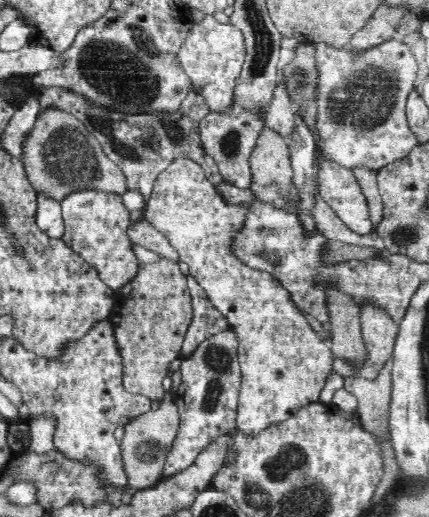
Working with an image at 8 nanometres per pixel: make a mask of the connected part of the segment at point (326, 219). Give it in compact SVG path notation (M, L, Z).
M318 196L316 206L314 206L314 214L310 215L295 215L299 217L299 221L303 226L305 232L314 232L317 230L328 238L334 238L343 243L351 245L360 245L360 247L368 247L373 249L374 253L386 254L384 249L377 247L377 239L368 234L358 234L350 230L345 225L343 220L337 215L334 208L330 207L329 202L322 197Z

